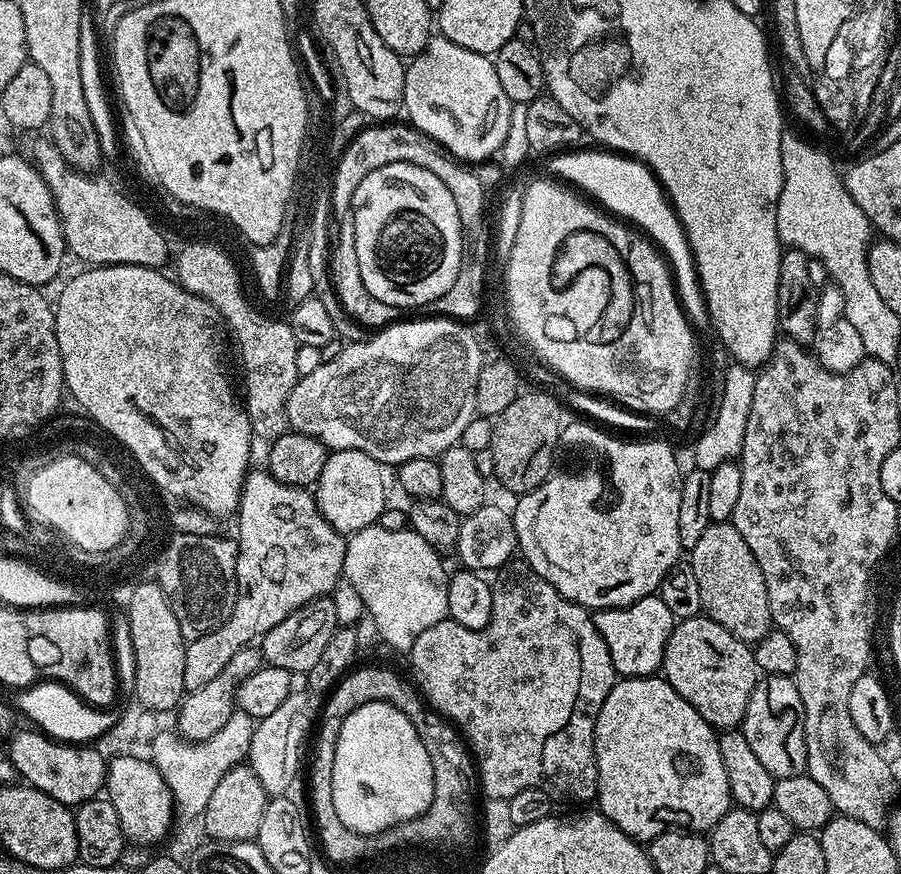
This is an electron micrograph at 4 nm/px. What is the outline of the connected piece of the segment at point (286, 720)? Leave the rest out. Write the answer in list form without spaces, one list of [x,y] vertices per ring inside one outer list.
[[[298,688],[287,696],[274,713],[256,724],[246,760],[249,767],[254,769],[269,797],[287,795],[290,791],[288,789],[293,786],[300,770],[304,742],[307,737],[311,737],[321,704],[321,697],[317,693],[306,688]]]

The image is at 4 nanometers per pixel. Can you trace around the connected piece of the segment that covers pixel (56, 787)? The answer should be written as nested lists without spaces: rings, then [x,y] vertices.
[[[40,730],[17,731],[7,745],[7,756],[16,766],[17,773],[39,792],[50,794],[58,802],[79,806],[97,799],[106,784],[106,760],[92,746],[77,746],[61,742]]]

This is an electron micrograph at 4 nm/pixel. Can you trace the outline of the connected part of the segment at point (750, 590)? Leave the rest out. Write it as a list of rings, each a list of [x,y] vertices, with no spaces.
[[[732,523],[708,524],[702,538],[698,538],[698,546],[690,550],[690,556],[702,593],[703,615],[718,622],[718,626],[726,626],[730,634],[745,640],[749,646],[755,645],[766,633],[773,631],[766,578],[750,546],[746,546],[746,538],[738,534]]]

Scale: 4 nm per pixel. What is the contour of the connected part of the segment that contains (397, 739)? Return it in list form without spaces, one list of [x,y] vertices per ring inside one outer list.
[[[366,702],[342,722],[334,750],[332,797],[342,826],[358,836],[377,836],[419,818],[436,789],[432,753],[426,750],[410,718],[392,704]]]

